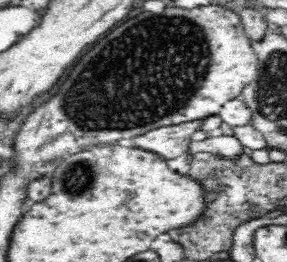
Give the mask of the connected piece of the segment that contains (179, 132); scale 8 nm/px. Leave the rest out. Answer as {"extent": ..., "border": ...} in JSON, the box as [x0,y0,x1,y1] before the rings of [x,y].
{"extent":[135,120,204,160],"border":[[[204,120],[187,121],[178,125],[158,127],[137,136],[135,146],[154,151],[165,160],[188,154],[191,149],[192,134],[200,131]]]}

